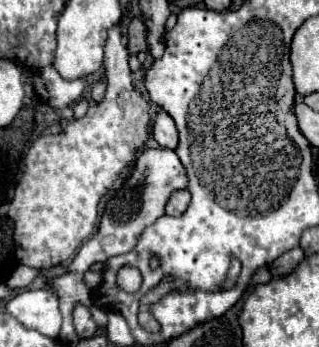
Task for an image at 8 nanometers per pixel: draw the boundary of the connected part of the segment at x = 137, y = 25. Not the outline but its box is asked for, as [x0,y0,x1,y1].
[128,19,146,53]

